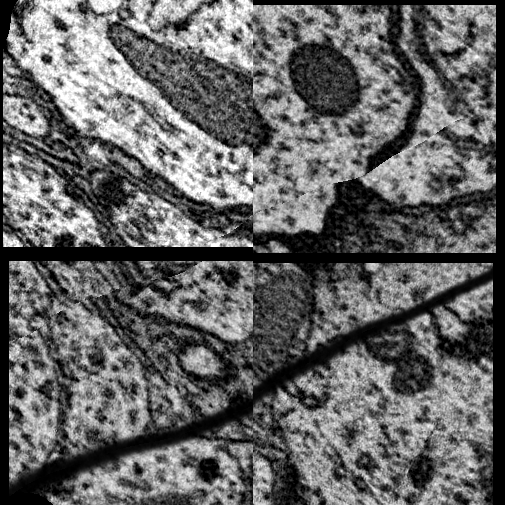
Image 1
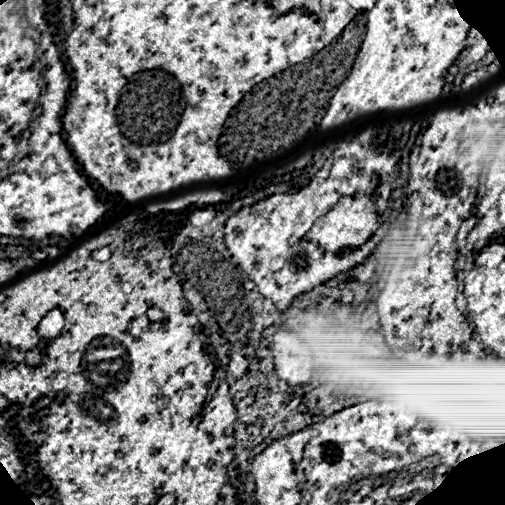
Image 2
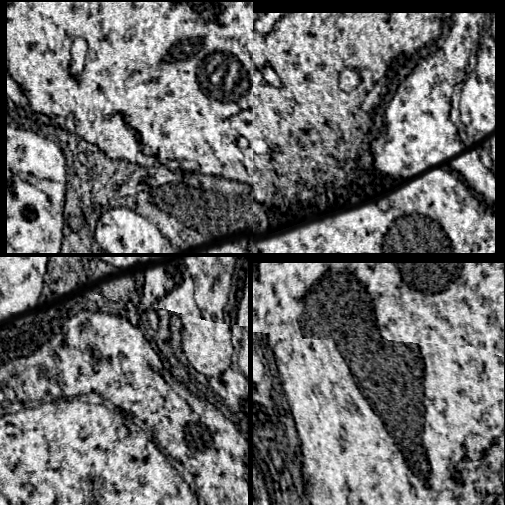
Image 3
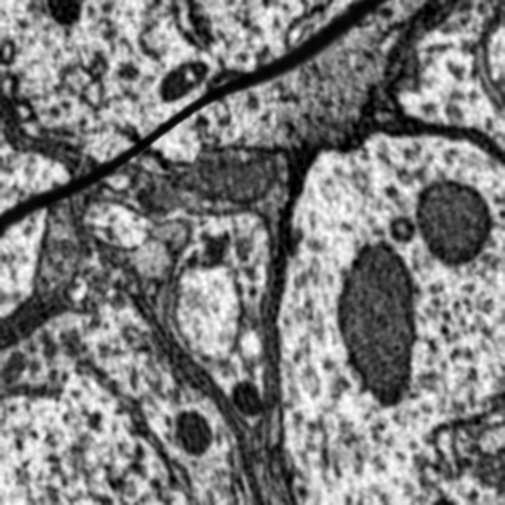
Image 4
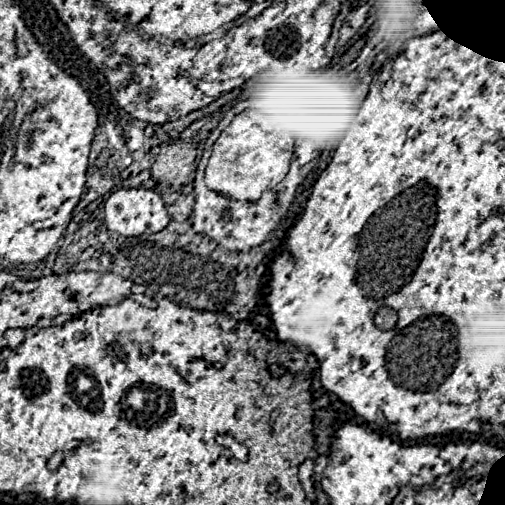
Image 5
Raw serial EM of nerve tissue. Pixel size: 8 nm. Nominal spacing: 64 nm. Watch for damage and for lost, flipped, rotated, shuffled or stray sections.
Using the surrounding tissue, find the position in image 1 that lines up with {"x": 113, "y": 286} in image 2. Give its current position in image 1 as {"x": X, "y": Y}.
{"x": 372, "y": 298}

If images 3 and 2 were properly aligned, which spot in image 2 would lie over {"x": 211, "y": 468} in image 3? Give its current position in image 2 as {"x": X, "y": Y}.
{"x": 467, "y": 149}

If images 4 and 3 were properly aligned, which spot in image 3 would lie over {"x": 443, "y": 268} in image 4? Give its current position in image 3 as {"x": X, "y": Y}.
{"x": 415, "y": 296}

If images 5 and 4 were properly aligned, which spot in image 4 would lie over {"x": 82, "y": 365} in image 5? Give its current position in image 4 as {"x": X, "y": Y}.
{"x": 165, "y": 103}

